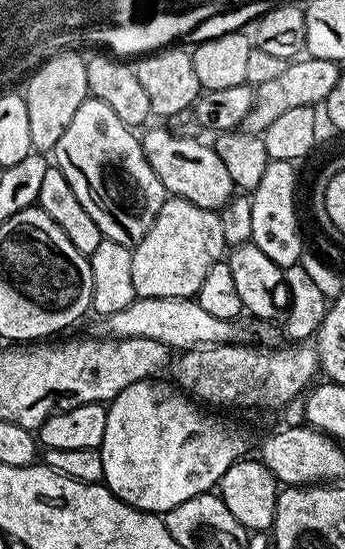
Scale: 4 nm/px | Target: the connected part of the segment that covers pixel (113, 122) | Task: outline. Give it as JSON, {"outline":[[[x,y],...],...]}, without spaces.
{"outline":[[[89,95],[87,100],[78,106],[70,126],[58,138],[54,149],[55,167],[66,174],[66,182],[70,182],[70,190],[74,190],[78,202],[86,209],[86,214],[98,222],[98,230],[104,235],[104,239],[122,242],[129,246],[135,246],[146,238],[150,226],[158,218],[166,199],[166,193],[158,174],[150,166],[150,162],[144,156],[144,150],[138,136],[135,136],[133,129],[114,114],[111,106],[106,106],[98,97]]]}

